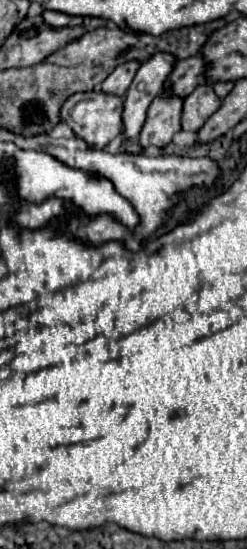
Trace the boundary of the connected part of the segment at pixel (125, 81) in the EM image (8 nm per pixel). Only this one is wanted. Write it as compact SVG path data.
M126 61L122 65L118 65L102 83L102 91L104 93L116 93L116 95L124 95L126 89L130 87L136 71L138 71L140 63L138 61Z

